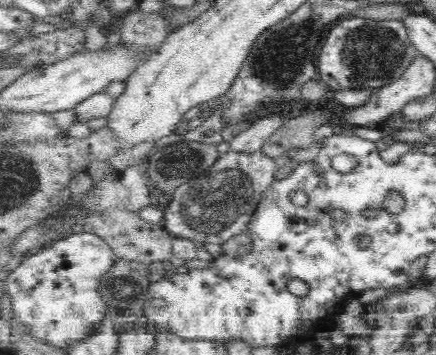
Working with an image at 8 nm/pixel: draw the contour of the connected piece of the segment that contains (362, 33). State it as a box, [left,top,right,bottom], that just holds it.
[317,16,420,91]

